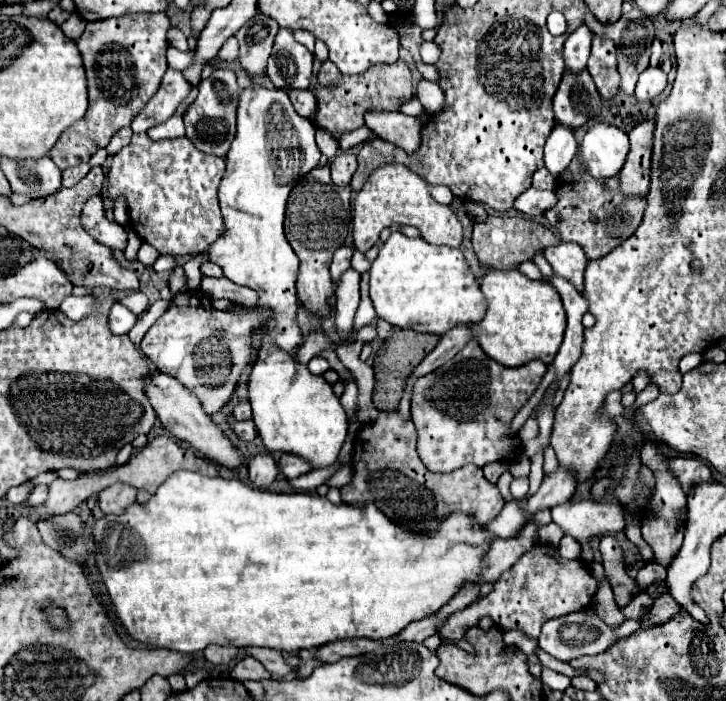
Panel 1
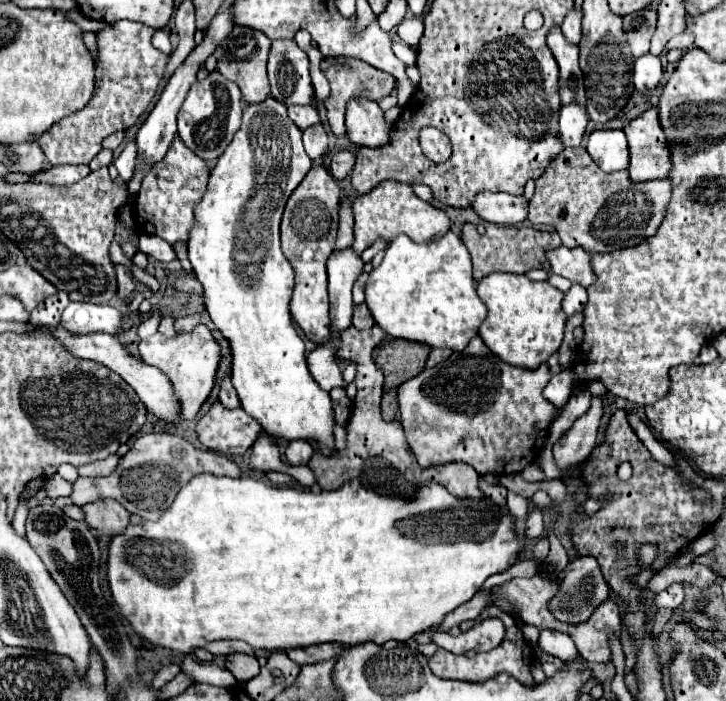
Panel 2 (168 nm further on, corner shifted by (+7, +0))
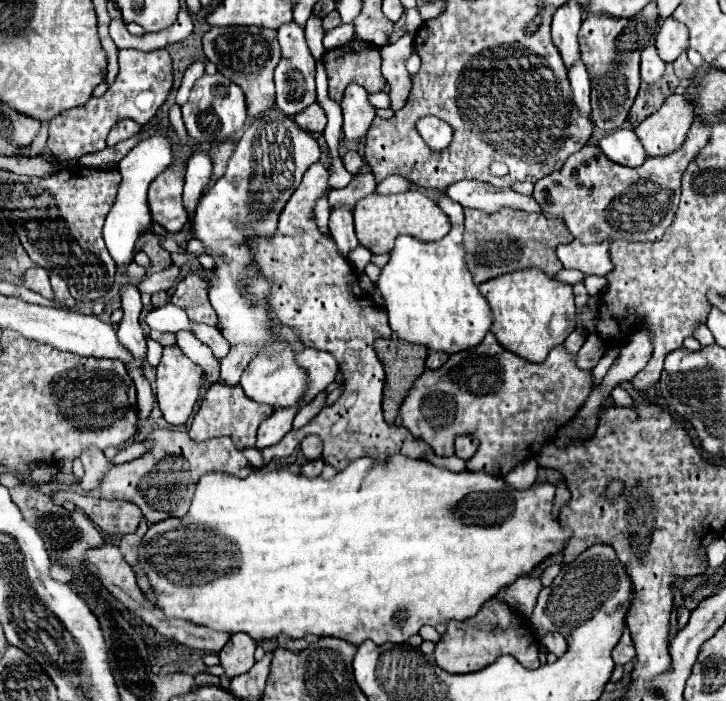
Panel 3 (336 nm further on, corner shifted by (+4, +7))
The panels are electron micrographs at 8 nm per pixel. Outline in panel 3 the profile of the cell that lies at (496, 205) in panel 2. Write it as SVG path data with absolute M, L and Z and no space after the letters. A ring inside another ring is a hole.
M462 180L448 186L446 194L462 204L464 208L476 208L484 212L496 212L500 208L516 208L524 212L540 212L540 206L532 196L524 196L514 192L512 188L496 190L490 184L478 180Z

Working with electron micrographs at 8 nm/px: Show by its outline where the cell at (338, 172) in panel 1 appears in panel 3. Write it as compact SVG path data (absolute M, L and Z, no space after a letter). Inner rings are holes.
M348 150L348 152L344 154L342 162L344 162L344 168L346 168L350 174L358 174L358 172L360 172L360 168L364 166L362 156L360 156L358 152L354 152L354 150Z

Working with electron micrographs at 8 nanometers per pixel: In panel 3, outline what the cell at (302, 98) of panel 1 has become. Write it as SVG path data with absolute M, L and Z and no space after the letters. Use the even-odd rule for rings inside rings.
M312 104L312 106L308 106L304 112L296 114L296 116L294 116L294 122L296 122L302 130L322 134L324 128L326 128L326 114L324 114L324 110L322 110L318 104Z

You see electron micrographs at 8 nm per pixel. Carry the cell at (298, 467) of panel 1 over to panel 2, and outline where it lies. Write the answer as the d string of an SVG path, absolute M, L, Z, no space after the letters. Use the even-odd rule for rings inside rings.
M289 443L285 457L289 465L307 465L313 455L313 447L309 443Z

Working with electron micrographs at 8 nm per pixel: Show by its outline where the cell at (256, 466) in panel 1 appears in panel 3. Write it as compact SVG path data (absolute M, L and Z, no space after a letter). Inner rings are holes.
M294 404L288 408L276 408L274 414L260 424L256 448L264 450L264 448L280 442L288 434L288 430L292 430L292 420L298 410L300 410L300 404Z

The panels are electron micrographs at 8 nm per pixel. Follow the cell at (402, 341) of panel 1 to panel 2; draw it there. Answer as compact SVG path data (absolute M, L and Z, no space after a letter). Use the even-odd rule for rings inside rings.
M387 339L379 343L373 351L373 361L385 375L381 411L383 419L391 421L397 415L397 387L415 377L429 357L431 347L425 343L415 343L407 339Z

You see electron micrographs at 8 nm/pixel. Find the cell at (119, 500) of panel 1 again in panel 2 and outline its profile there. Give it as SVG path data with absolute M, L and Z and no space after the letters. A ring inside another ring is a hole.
M99 499L83 507L85 521L101 535L117 535L129 525L129 511L115 499Z

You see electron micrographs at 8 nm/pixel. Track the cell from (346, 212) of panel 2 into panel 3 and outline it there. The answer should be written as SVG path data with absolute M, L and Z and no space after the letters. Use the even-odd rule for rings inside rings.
M360 172L352 178L352 182L346 186L346 188L340 188L340 190L332 190L328 194L328 200L330 200L330 206L336 206L336 204L348 204L348 206L356 206L356 202L360 198L366 198L368 194L372 194L376 190L376 180L372 176L372 172Z

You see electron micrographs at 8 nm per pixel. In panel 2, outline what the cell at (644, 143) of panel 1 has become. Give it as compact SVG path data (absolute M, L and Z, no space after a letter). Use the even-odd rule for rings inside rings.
M649 109L633 119L625 129L629 141L627 173L633 183L665 179L671 169L667 139L661 131L657 109Z

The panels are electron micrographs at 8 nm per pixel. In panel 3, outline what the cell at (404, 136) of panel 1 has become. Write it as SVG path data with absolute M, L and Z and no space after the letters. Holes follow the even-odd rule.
M356 82L348 84L340 106L342 106L342 116L344 116L344 128L342 128L344 136L348 140L364 138L376 116L376 110L368 102L366 90Z

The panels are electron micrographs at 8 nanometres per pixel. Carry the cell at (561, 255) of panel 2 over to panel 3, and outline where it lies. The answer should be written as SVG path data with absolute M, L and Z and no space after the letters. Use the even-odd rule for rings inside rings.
M574 240L572 244L562 244L556 252L564 268L574 268L584 274L596 276L606 276L608 272L614 270L608 242L582 244L580 240Z

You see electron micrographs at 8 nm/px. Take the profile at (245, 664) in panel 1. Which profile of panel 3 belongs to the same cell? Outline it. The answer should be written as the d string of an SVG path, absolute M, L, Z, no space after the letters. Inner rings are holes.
M244 632L232 634L228 644L222 648L222 654L218 654L226 676L234 678L248 672L256 662L254 650L256 650L256 642L248 634Z

